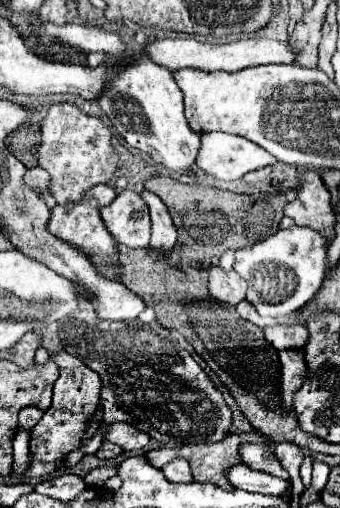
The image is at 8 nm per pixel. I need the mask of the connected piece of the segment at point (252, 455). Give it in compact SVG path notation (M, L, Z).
M244 444L238 450L238 456L244 466L256 472L266 472L272 476L278 476L282 480L288 480L286 470L282 470L274 458L274 452L268 444Z

